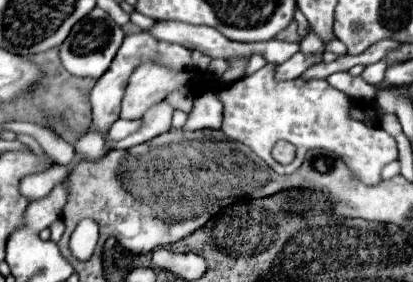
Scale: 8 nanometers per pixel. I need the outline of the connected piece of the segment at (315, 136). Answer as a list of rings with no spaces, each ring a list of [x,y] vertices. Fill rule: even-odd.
[[[267,64],[255,74],[249,74],[219,92],[219,100],[225,106],[223,132],[229,140],[249,146],[267,164],[277,164],[271,158],[271,148],[275,142],[285,140],[297,148],[297,158],[287,168],[277,168],[279,172],[293,174],[309,150],[325,148],[337,152],[343,162],[361,178],[365,184],[381,182],[381,170],[389,162],[397,160],[397,142],[383,128],[369,128],[363,122],[349,118],[351,100],[347,94],[329,86],[325,80],[277,80],[275,66]]]

